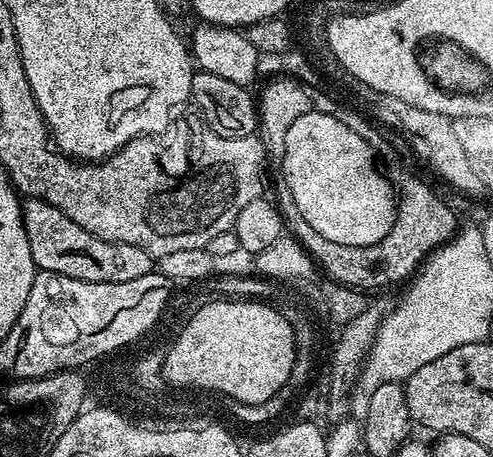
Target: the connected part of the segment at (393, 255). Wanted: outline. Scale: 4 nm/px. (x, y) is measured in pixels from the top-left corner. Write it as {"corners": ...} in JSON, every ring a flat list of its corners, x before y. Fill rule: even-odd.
{"corners":[[419,178,417,182,402,182,402,185,396,188,397,197,410,194,410,198,406,198,406,206,396,206,394,223,388,236,384,236,384,240,376,244,367,246,332,244,332,240,320,236,320,232,316,232,316,228,312,228,312,224,308,224,308,220,300,216,292,200,292,192,288,189,279,189,276,205,282,212,289,233,301,242,302,247,314,259,317,269,323,270,331,278,331,283,351,287,358,291,373,292,372,290,377,286,386,286,389,282,403,281,402,283,405,283,425,263,426,259,439,246,449,242,455,233,456,216,449,210,443,199,438,194,434,195,426,186,427,183]]}

